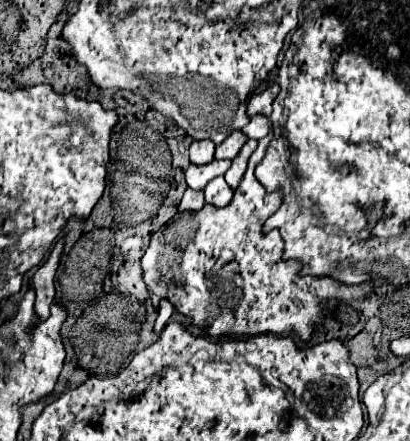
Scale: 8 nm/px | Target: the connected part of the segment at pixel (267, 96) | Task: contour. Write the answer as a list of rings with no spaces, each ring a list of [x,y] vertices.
[[[275,83],[275,85],[267,87],[263,93],[253,95],[249,99],[249,103],[247,103],[247,115],[249,117],[253,117],[253,115],[265,115],[265,117],[269,117],[271,115],[271,103],[277,97],[277,93],[279,93],[279,85]]]

